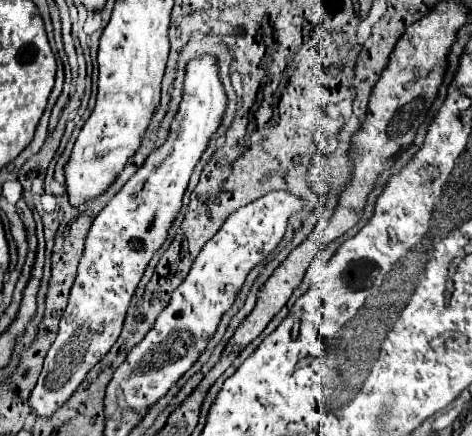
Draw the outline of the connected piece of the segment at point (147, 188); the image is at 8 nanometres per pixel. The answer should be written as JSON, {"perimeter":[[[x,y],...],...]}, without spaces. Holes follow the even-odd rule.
{"perimeter":[[[215,57],[193,59],[187,67],[183,101],[165,145],[147,157],[135,177],[127,181],[91,225],[69,305],[59,321],[57,339],[45,357],[43,371],[29,397],[29,405],[39,417],[51,417],[117,341],[129,301],[149,259],[167,239],[167,231],[181,209],[191,171],[219,127],[225,105],[227,97],[215,69]],[[133,241],[139,241],[141,249],[135,249]]]}

